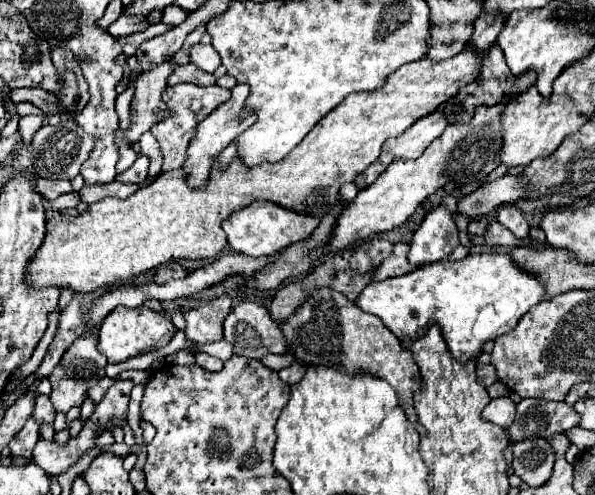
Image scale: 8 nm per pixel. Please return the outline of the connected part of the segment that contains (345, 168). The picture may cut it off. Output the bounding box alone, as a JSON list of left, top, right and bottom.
[28,50,482,294]

